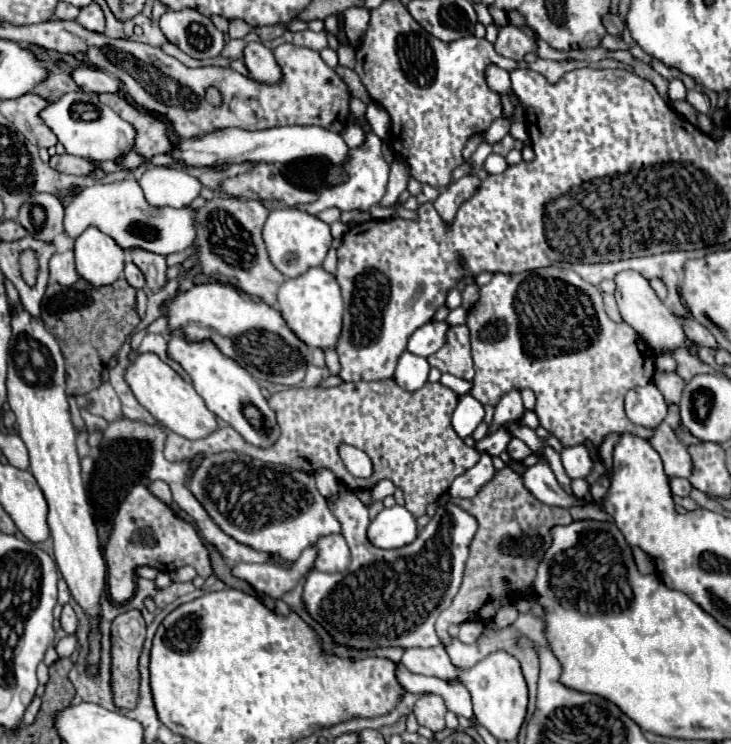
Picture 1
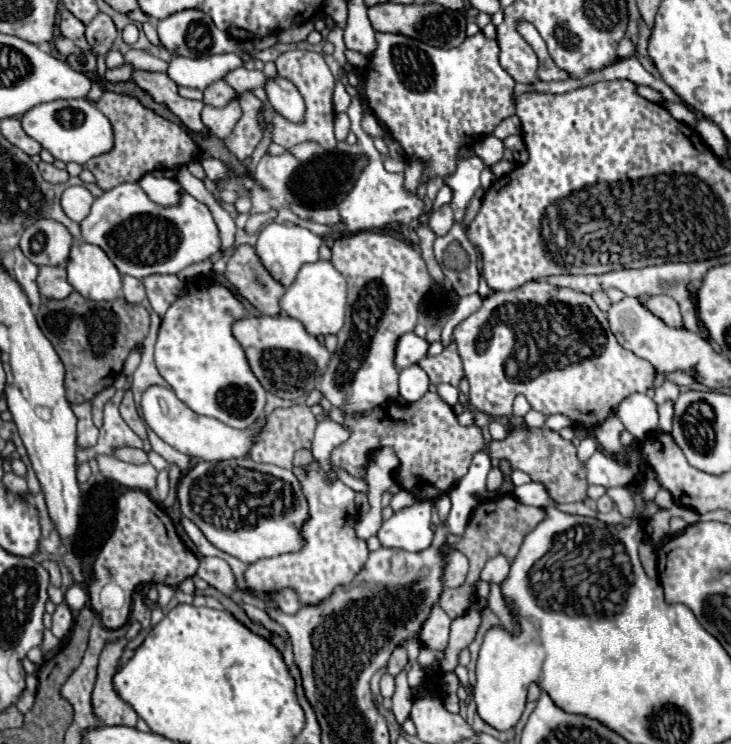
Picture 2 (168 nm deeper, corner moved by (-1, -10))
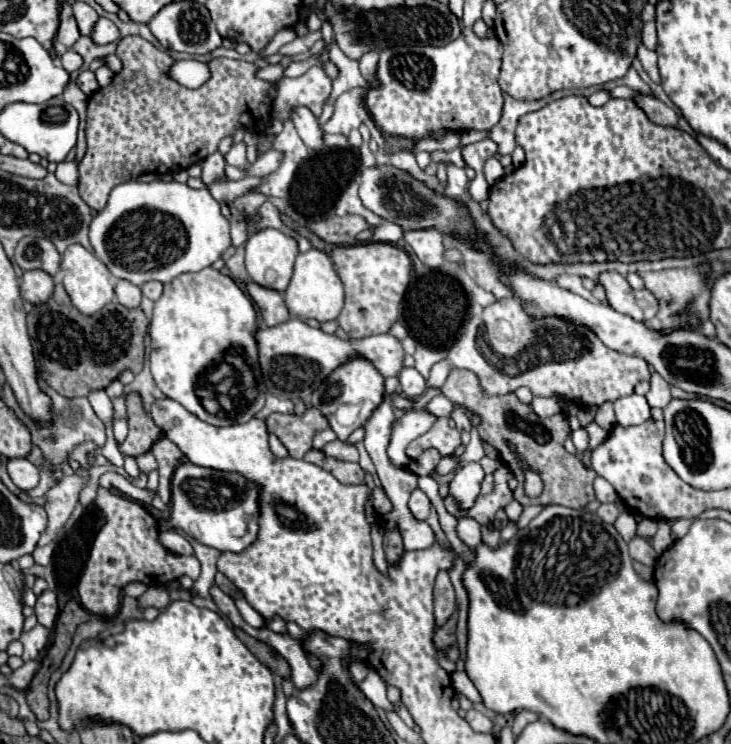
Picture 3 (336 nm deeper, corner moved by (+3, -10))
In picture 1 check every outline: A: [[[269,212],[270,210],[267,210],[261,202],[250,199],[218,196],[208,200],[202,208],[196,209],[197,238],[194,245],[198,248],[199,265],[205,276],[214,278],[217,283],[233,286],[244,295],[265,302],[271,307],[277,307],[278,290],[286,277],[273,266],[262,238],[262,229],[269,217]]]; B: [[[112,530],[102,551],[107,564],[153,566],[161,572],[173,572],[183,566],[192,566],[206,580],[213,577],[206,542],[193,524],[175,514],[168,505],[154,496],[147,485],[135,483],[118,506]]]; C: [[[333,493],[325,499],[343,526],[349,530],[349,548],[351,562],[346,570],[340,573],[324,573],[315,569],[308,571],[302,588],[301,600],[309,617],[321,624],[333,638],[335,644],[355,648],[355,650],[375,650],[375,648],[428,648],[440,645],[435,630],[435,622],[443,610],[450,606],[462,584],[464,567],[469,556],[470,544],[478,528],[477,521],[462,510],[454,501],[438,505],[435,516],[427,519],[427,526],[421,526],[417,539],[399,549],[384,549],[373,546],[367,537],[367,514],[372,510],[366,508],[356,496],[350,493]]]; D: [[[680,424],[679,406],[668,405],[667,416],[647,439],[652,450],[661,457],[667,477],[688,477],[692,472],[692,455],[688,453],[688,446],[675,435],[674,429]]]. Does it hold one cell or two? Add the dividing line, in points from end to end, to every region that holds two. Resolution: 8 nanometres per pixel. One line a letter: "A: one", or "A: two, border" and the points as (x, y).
A: one
B: one
C: one
D: one

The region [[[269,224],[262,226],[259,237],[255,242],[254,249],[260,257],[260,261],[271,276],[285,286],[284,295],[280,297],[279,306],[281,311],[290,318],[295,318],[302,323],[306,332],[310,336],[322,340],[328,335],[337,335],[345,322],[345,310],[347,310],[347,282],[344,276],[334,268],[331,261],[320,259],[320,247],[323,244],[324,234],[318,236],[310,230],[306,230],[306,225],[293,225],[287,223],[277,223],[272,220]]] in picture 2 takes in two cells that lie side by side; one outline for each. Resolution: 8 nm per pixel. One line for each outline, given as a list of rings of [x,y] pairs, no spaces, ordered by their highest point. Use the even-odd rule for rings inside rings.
[[[272,220],[268,222],[269,224],[266,228],[262,226],[254,249],[256,249],[260,261],[271,276],[278,280],[282,286],[288,288],[296,280],[296,275],[298,275],[298,271],[302,269],[304,264],[311,264],[320,259],[320,254],[318,253],[324,242],[324,234],[318,236],[318,234],[306,230],[306,225],[277,223]]]
[[[319,259],[317,262],[304,264],[298,271],[294,283],[285,288],[279,306],[290,318],[299,320],[310,336],[322,340],[328,335],[337,335],[345,322],[347,282],[331,261]]]

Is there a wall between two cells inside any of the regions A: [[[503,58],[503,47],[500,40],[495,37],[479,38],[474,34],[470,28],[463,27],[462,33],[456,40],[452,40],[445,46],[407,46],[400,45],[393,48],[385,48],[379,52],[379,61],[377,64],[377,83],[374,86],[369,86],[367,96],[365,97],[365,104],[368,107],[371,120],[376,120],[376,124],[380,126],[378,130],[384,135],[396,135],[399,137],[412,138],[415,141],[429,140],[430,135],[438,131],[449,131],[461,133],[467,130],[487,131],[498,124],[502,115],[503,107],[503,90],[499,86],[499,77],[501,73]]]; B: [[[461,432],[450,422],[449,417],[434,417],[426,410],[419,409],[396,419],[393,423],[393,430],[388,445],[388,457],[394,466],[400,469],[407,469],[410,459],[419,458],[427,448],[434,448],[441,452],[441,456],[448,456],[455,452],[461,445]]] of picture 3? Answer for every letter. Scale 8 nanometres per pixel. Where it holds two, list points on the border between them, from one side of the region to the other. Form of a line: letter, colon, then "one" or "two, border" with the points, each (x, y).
A: one
B: two, border (436, 417), (429, 428), (424, 433), (418, 435), (405, 448), (404, 451), (409, 459)

